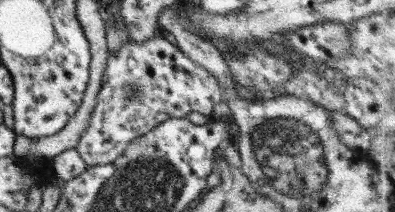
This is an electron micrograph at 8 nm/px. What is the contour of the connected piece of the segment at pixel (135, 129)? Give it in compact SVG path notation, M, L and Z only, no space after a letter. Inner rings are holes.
M153 36L146 42L125 39L114 54L108 53L88 126L73 149L88 167L110 164L133 138L146 134L163 120L186 118L188 112L210 117L212 106L220 101L223 92L217 80L205 68L195 66L176 44L163 36Z

